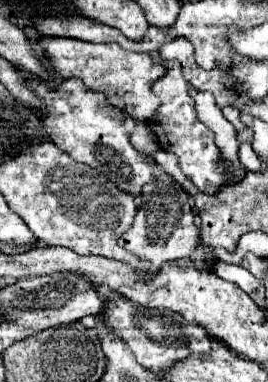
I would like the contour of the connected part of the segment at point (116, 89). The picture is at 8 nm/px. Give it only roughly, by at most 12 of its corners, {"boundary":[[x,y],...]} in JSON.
{"boundary":[[41,37],[47,61],[137,121],[165,67],[117,43]]}

